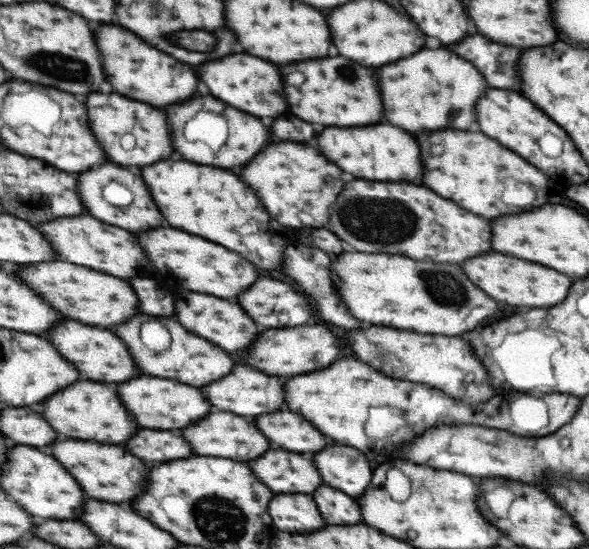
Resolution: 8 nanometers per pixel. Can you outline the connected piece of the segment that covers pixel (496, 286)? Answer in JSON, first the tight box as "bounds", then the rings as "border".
{"bounds":[463,255,569,308],"border":[[[481,255],[473,259],[463,261],[463,273],[477,285],[485,295],[489,295],[495,301],[503,301],[507,305],[525,305],[525,307],[550,308],[563,301],[569,289],[569,279],[553,269],[547,269],[543,265],[533,265],[529,261],[521,261],[515,257],[505,255]]]}

